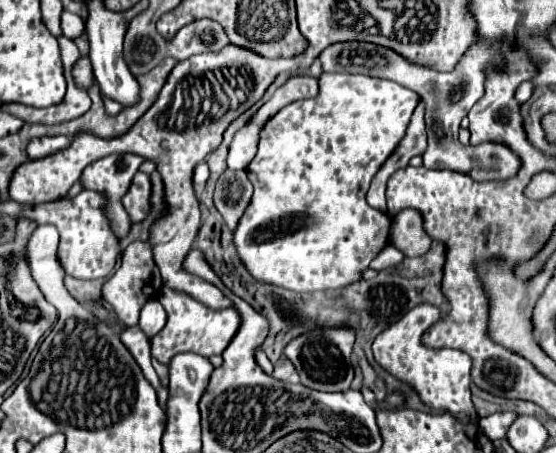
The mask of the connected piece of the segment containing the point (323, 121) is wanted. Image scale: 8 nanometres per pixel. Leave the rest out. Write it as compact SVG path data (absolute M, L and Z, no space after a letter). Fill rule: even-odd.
M322 73L320 75L320 93L314 99L302 99L302 101L294 101L290 105L286 105L284 109L280 109L264 127L260 133L260 143L258 143L258 153L250 163L250 171L248 179L254 185L254 195L252 195L252 203L248 205L246 213L242 215L238 229L234 231L234 245L236 251L240 255L240 259L244 261L246 269L250 271L250 275L258 281L266 281L272 285L280 285L286 287L290 291L326 291L326 289L340 289L346 287L350 283L356 283L358 279L362 279L362 273L368 269L370 261L390 243L390 225L392 225L392 217L388 213L382 213L378 209L372 209L366 203L366 191L368 185L372 181L372 177L376 175L376 171L382 167L382 163L388 159L388 155L396 149L396 145L400 143L400 139L406 133L406 127L410 123L412 111L418 105L420 97L418 93L394 83L394 81L386 81L386 79L376 79L376 77L368 77L368 75L350 75L350 73Z

